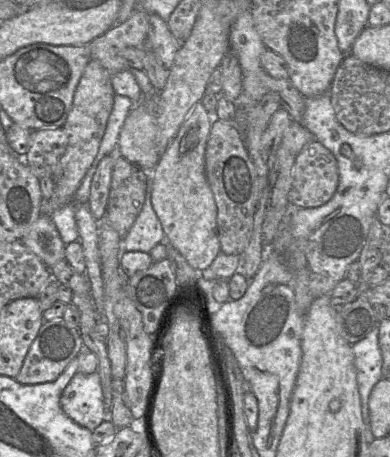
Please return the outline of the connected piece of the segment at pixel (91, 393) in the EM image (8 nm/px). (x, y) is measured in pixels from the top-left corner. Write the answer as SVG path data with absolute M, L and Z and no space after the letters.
M77 372L64 389L60 404L69 418L93 432L105 420L103 390L98 372Z

